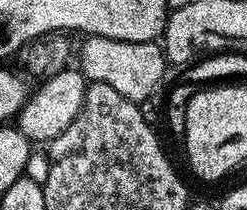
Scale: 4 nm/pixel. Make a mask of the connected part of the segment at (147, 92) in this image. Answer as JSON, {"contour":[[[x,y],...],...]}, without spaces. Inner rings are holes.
{"contour":[[[93,35],[86,36],[83,41],[79,69],[88,80],[105,82],[118,94],[136,103],[154,96],[153,91],[167,68],[166,56],[156,42],[119,41]]]}

